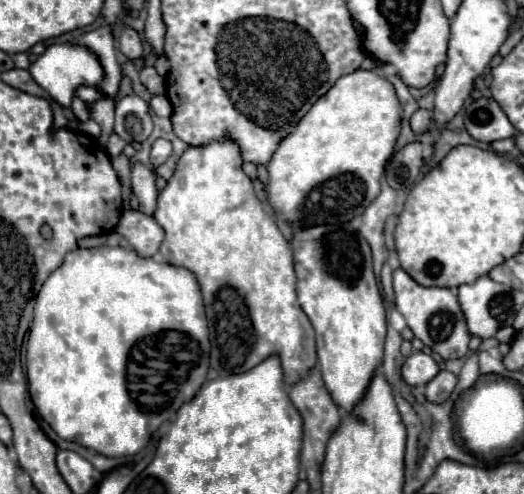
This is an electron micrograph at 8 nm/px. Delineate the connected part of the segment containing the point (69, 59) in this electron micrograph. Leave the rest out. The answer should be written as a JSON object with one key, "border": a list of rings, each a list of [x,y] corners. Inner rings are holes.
{"border":[[[56,43],[50,45],[30,67],[28,67],[32,79],[44,89],[48,91],[48,95],[58,101],[62,107],[70,107],[72,97],[76,93],[76,89],[80,85],[98,85],[104,79],[104,71],[102,65],[98,61],[98,57],[84,45],[76,45],[76,43]]]}

